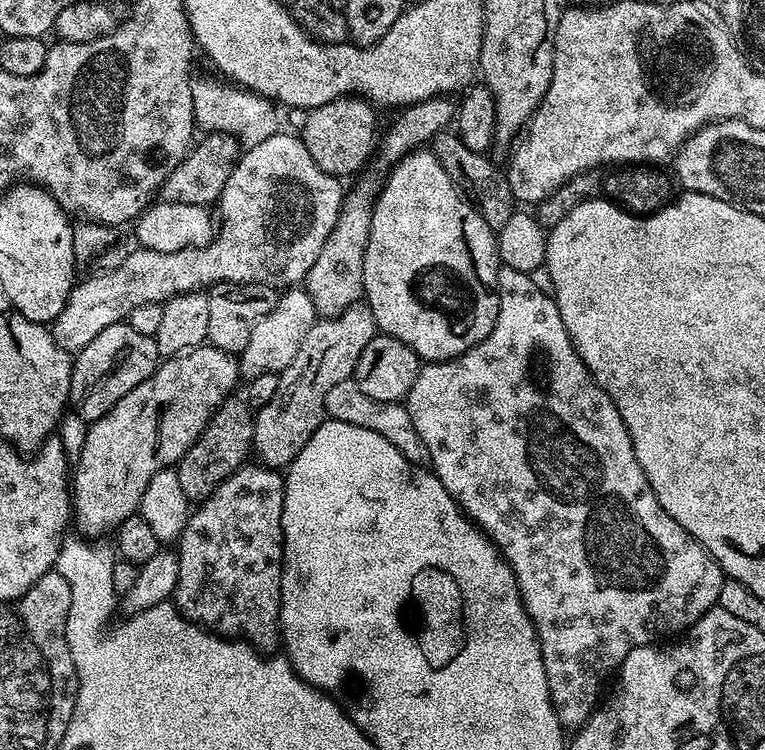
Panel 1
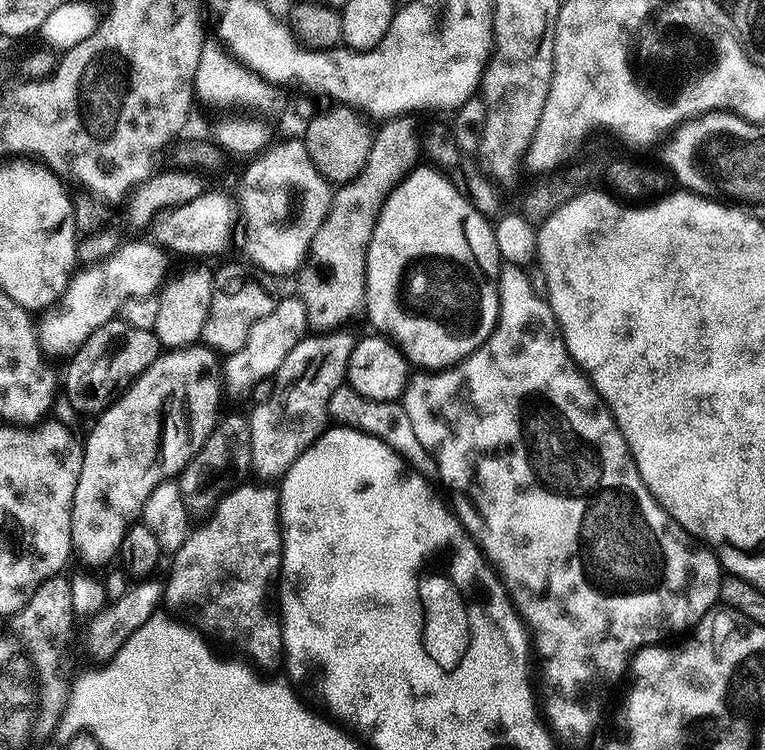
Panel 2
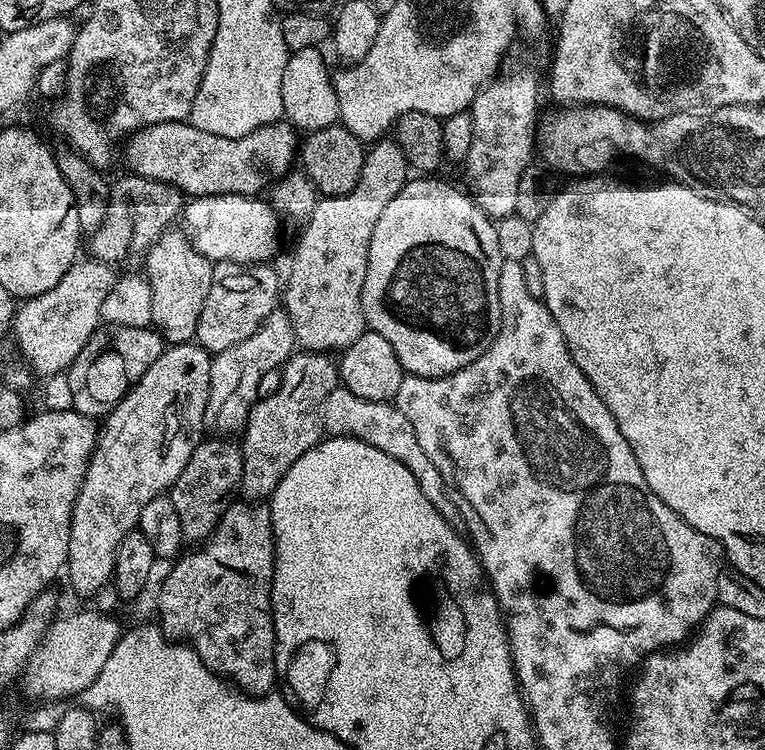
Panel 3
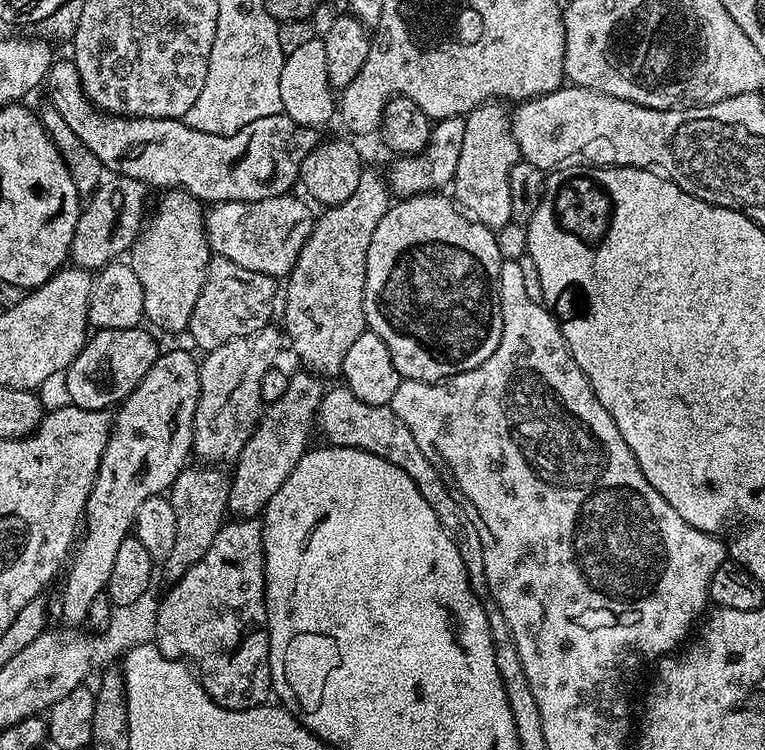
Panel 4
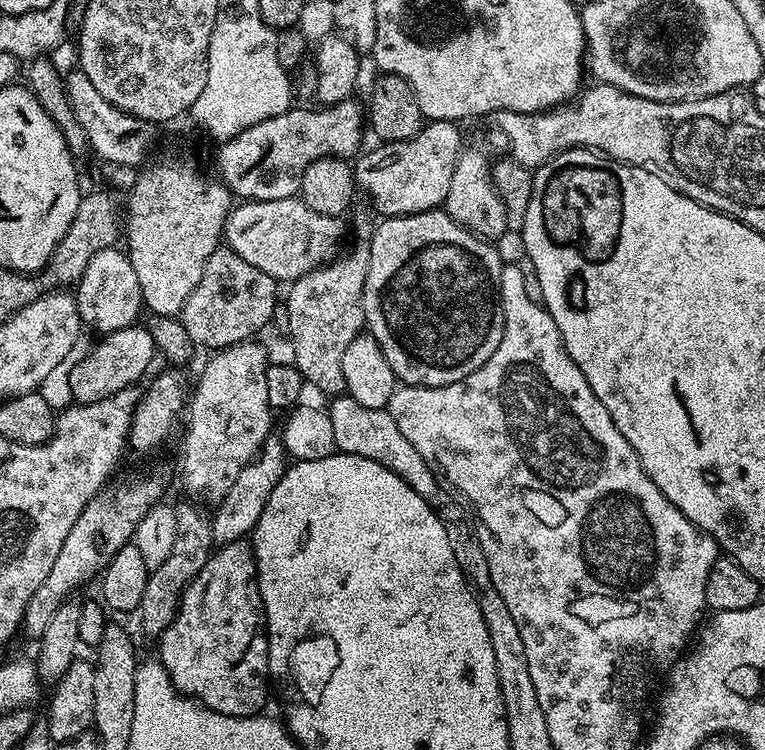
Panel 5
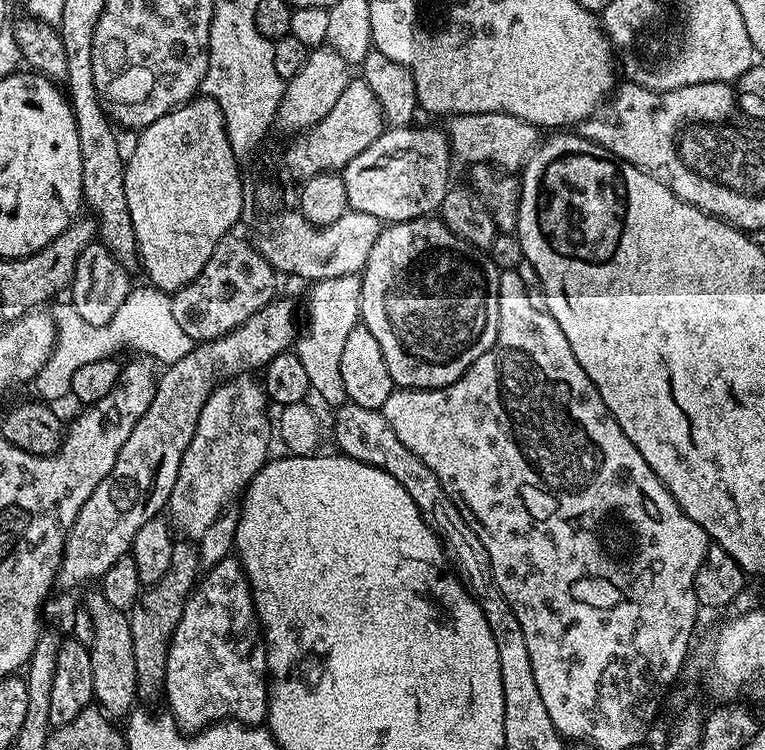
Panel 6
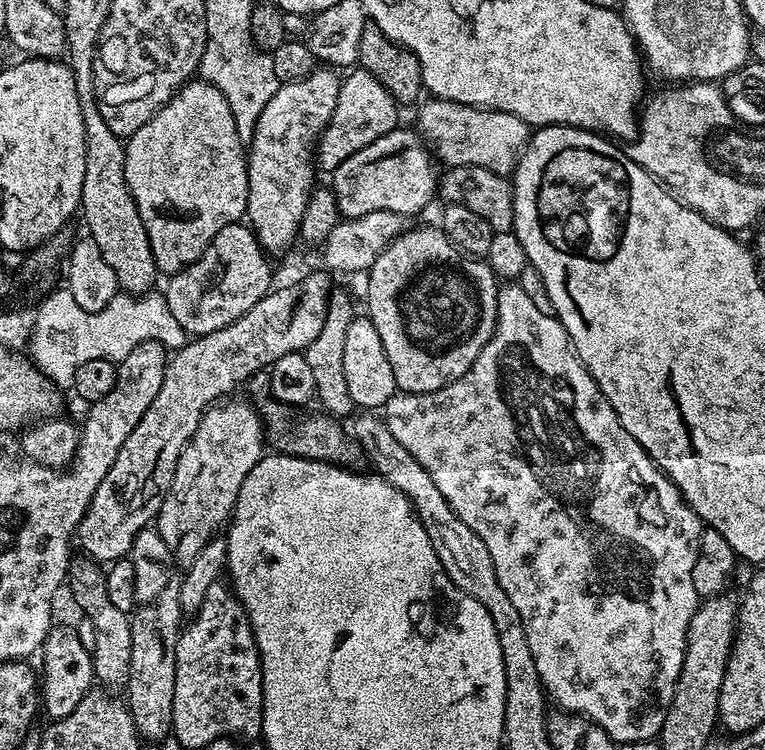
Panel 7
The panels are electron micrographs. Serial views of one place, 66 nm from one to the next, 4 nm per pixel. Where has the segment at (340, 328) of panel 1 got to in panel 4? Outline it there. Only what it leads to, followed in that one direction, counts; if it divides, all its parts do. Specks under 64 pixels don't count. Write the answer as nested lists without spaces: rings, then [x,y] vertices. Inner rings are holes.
[[[308,370],[299,371],[289,377],[284,395],[261,411],[260,421],[256,423],[246,446],[242,446],[242,454],[234,461],[233,468],[236,469],[230,472],[232,485],[228,495],[228,510],[233,517],[259,517],[270,498],[282,490],[282,482],[290,478],[294,466],[298,466],[304,453],[309,451],[308,439],[318,420],[324,385],[316,374]]]

